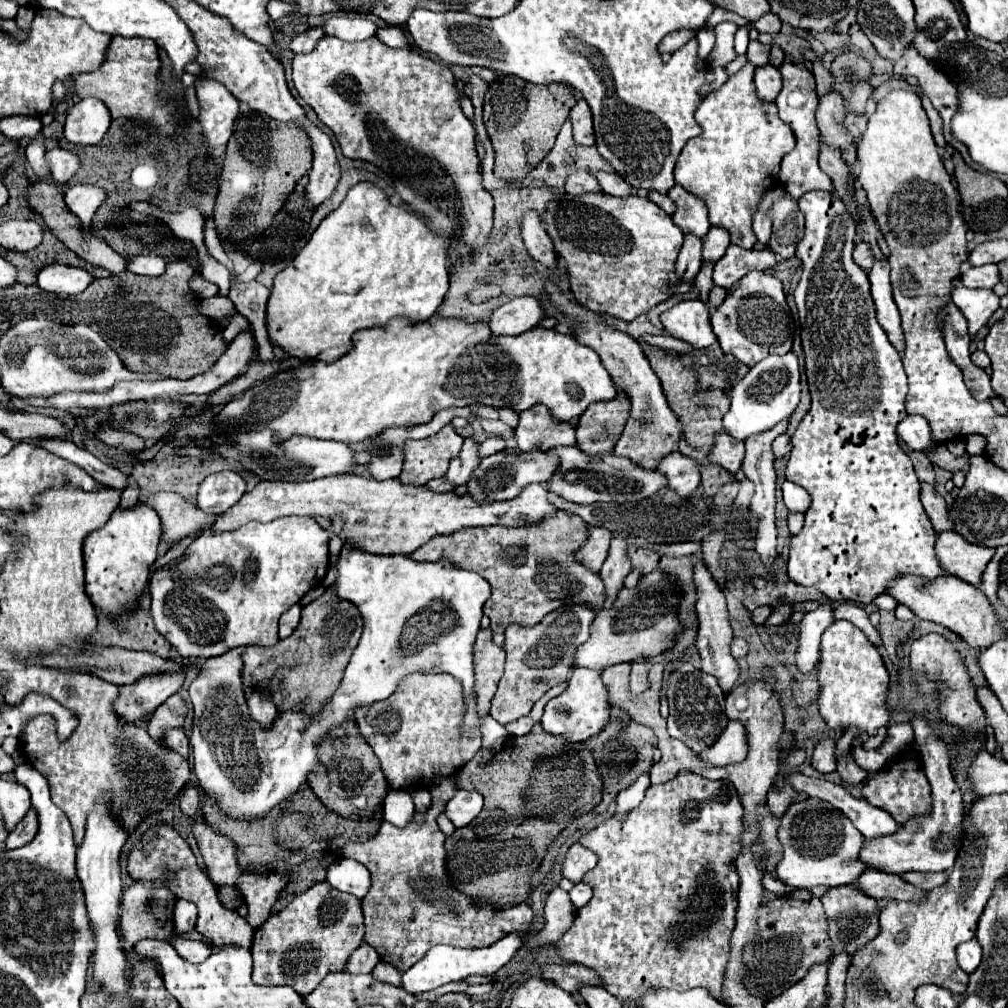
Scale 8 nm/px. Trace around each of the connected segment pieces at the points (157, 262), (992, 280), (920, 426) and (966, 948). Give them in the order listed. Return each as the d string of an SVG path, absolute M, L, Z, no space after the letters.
M135 255L127 257L127 271L135 275L145 275L145 277L161 277L165 273L167 261L157 255Z
M983 265L983 267L965 267L961 273L961 285L965 287L985 287L993 289L999 283L999 269L997 265Z
M907 415L899 423L897 433L915 451L923 451L925 453L925 449L933 449L933 445L937 443L937 441L931 439L929 425L927 425L927 421L921 415Z
M975 937L957 947L957 961L965 973L973 973L977 969L977 965L981 963L981 945Z

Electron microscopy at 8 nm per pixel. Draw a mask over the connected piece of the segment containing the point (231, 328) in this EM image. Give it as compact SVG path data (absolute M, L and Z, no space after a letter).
M241 314L235 315L231 322L226 326L226 330L222 332L225 343L230 344L236 336L248 328L249 325L249 321L247 321Z

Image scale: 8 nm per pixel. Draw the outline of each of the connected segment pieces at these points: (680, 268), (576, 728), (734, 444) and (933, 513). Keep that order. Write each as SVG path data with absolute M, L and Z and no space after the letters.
M685 237L685 243L677 259L677 275L683 281L689 281L701 269L701 245L703 241L699 237Z
M581 667L573 669L567 689L545 705L545 731L551 735L563 735L569 741L587 741L605 729L609 717L609 699L607 689L601 681L601 671Z
M727 433L715 435L715 447L709 453L711 463L721 465L735 475L741 469L743 457L745 457L745 443L743 441L737 441L737 439L729 437Z
M921 483L921 501L923 501L925 513L927 513L927 517L931 519L933 529L935 529L937 533L953 531L953 521L949 521L949 515L947 515L947 503L945 503L945 499L935 491L933 485Z

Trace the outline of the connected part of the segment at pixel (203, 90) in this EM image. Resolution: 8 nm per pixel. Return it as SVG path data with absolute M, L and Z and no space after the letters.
M199 77L195 81L197 99L201 105L199 123L209 147L225 145L233 133L233 123L239 115L239 101L221 85L211 79Z

